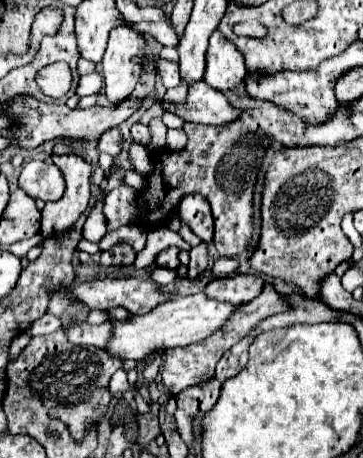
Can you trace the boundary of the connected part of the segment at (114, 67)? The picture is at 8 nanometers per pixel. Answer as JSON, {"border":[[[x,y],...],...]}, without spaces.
{"border":[[[118,27],[110,33],[108,49],[102,59],[104,95],[112,105],[128,99],[138,83],[144,65],[144,37],[130,27]]]}

